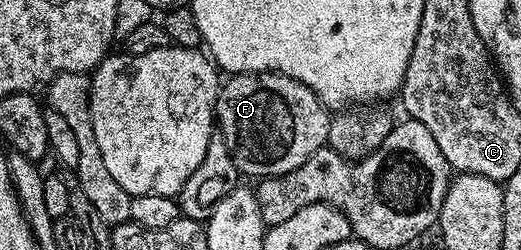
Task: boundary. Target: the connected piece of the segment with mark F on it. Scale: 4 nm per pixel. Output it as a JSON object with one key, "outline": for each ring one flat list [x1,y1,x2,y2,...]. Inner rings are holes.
{"outline":[[276,72,234,74,226,79,217,91,215,122,242,175,250,174,253,180,260,180,291,172,291,168,299,168,307,156,328,143,330,111,319,101,317,94,307,88,307,84]]}

